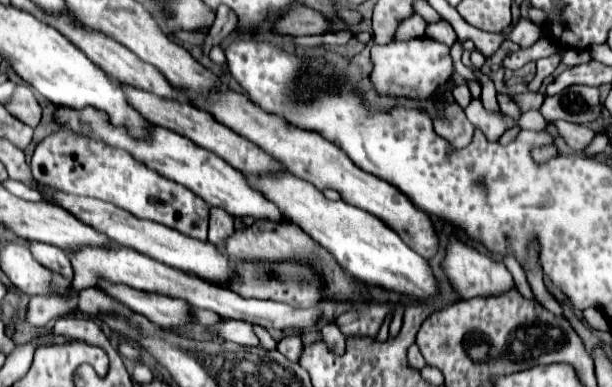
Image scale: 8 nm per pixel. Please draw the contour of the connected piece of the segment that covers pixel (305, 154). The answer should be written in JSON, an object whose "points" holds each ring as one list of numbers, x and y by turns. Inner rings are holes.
{"points":[[223,91,219,95,217,93,215,95,201,95,201,97,195,97,193,103,199,109,205,109,211,115,215,115,217,121,221,121,227,127,235,129,245,139,253,141,263,151,267,151,271,157,275,157,279,163,283,163,285,169,289,169,295,177,299,177,303,181,309,181,319,191,335,189,345,203,355,205,355,207,359,207,363,211,369,211,371,215,377,215,391,229,399,231,401,239,409,247,413,247,415,251,419,251,419,255,423,255,425,259,433,259,435,257,435,253,439,249,439,237,437,237,437,231,435,231,431,219,427,217,427,213,423,213,421,209,417,209,391,183,387,183,383,179,377,179,375,175,369,175,369,173,361,171,347,157,347,153,341,147,337,147,335,143,323,139,315,131,305,131,305,129,293,127,287,121,283,121,283,117,279,117,279,115,271,115,271,113,263,111,261,107,257,107,255,103,251,103,251,99,247,95,243,95,243,93]]}

